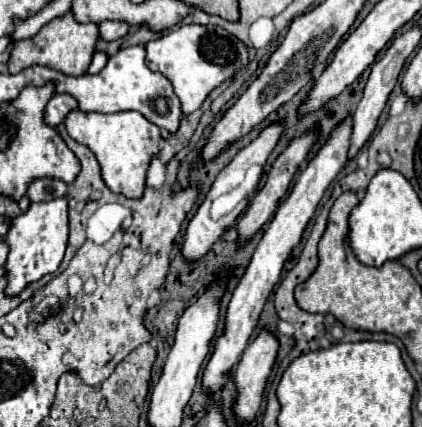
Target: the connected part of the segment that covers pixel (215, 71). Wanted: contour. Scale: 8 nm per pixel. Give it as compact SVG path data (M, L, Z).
M199 24L181 26L179 30L173 30L157 40L151 40L145 46L145 50L147 50L147 66L155 72L161 72L173 84L173 90L181 100L183 114L191 114L197 108L201 108L205 98L217 86L221 86L225 80L239 76L237 72L245 72L249 66L247 46L219 26L199 26Z

